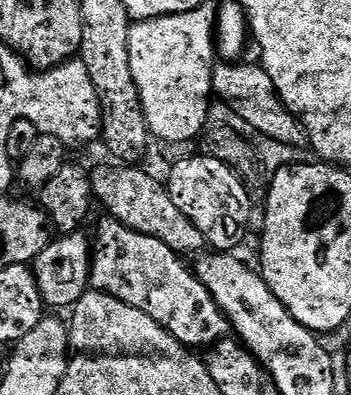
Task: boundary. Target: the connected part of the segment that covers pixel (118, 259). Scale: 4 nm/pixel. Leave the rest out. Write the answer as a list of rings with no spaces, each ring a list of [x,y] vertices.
[[[104,218],[104,221],[97,226],[96,236],[91,237],[91,242],[90,284],[95,291],[110,294],[126,302],[126,306],[134,306],[134,310],[142,310],[142,314],[150,314],[150,318],[154,318],[154,322],[158,322],[162,330],[166,330],[179,344],[183,344],[189,350],[200,350],[196,348],[204,347],[207,349],[229,335],[228,320],[224,317],[218,302],[214,302],[210,290],[202,286],[202,282],[189,265],[188,268],[184,265],[185,257],[179,252],[170,250],[166,242],[158,238],[150,238],[150,234],[130,230],[130,226],[111,218]]]

